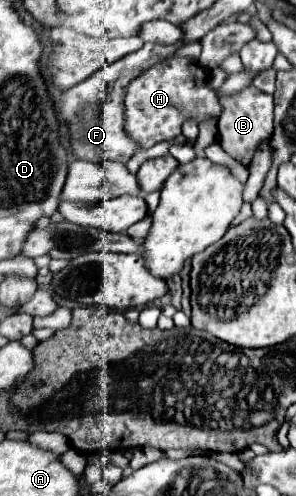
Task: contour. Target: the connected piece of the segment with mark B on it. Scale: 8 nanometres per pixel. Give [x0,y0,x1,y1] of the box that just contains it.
[218,87,274,169]

